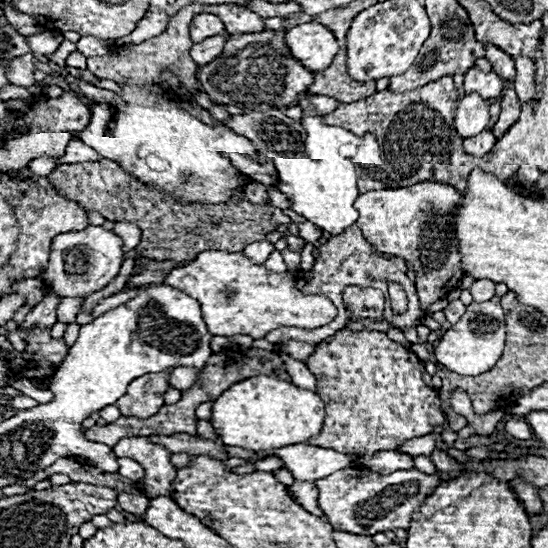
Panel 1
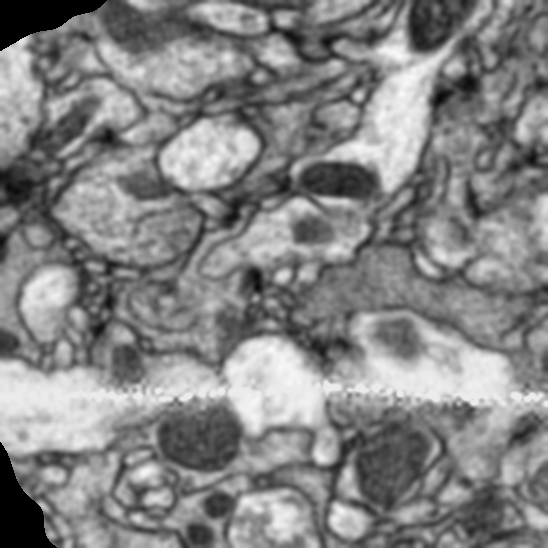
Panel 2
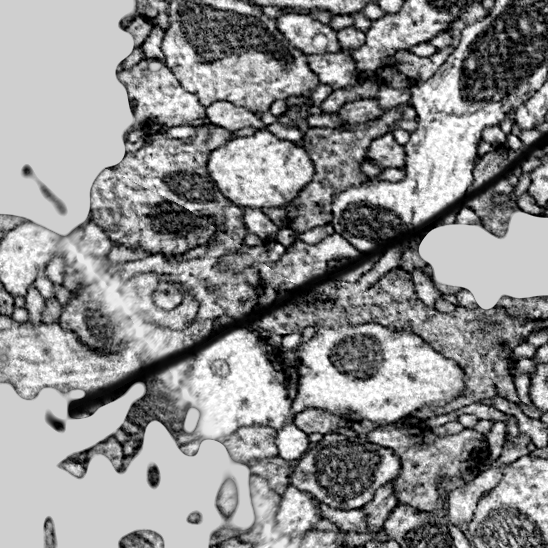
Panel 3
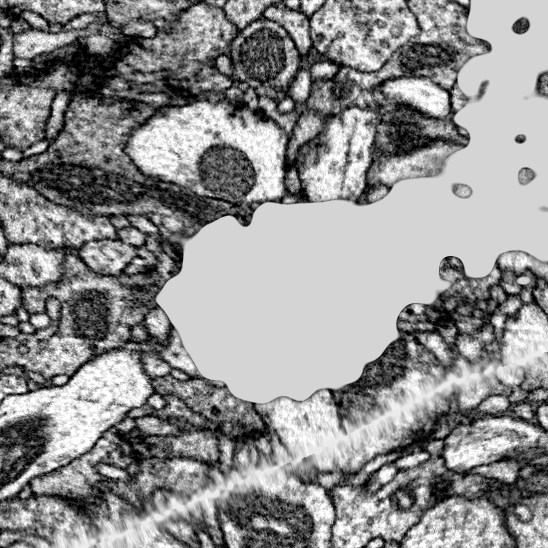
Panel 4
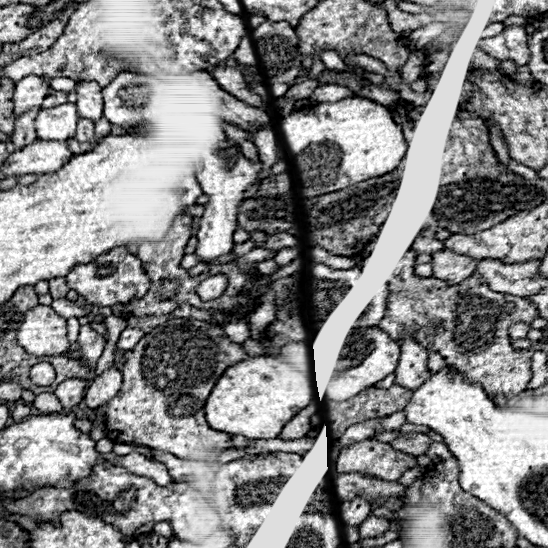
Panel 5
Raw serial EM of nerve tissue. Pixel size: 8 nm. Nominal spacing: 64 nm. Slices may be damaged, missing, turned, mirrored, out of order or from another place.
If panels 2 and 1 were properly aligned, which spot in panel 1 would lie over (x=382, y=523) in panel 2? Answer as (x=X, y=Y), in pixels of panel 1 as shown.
(x=283, y=31)

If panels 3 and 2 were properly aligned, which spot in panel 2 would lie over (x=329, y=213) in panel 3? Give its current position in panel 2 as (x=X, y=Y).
(x=284, y=180)

